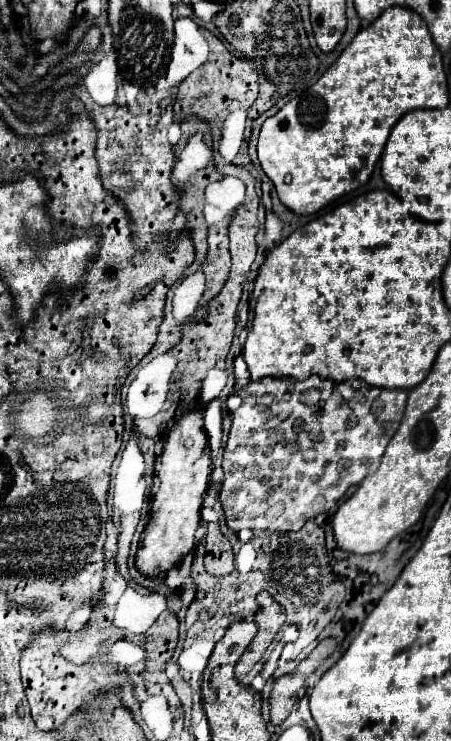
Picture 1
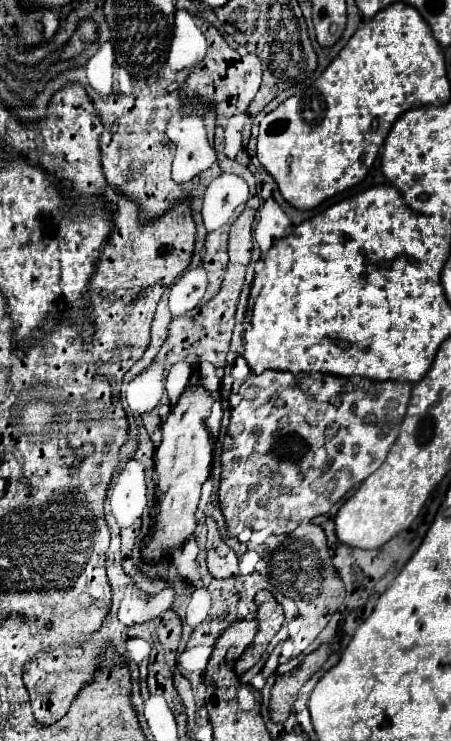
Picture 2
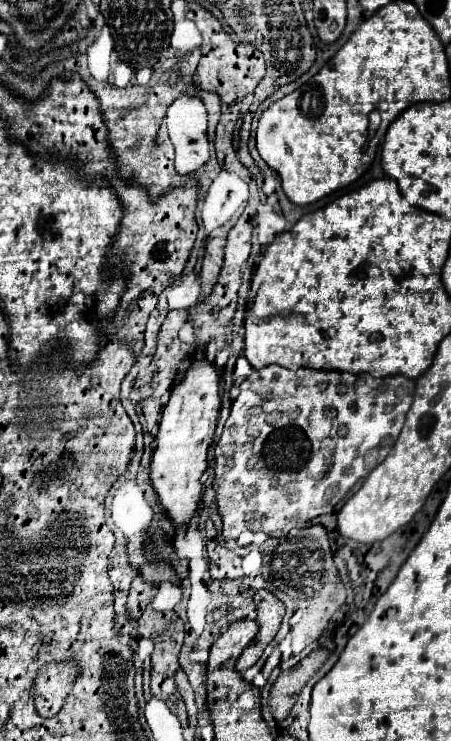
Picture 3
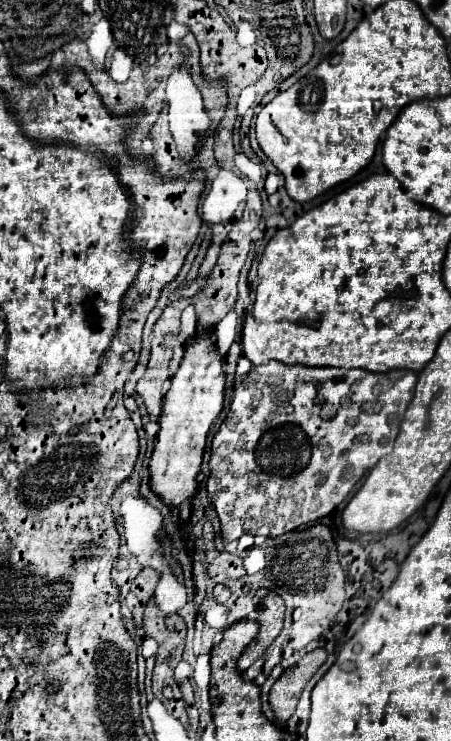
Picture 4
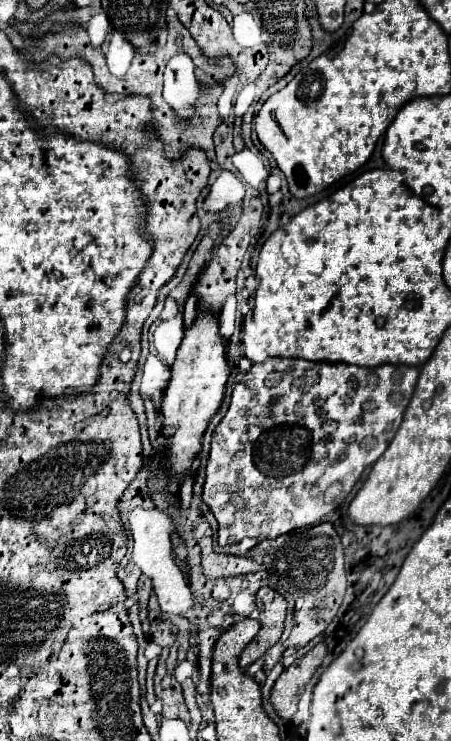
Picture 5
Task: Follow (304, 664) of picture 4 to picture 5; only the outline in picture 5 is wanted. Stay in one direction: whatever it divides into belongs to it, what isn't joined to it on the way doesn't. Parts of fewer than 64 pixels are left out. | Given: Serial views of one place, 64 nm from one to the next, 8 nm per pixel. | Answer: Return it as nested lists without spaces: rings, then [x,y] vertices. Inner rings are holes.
[[[320,642],[314,648],[310,648],[302,658],[298,658],[294,664],[284,668],[284,672],[278,676],[278,680],[272,686],[270,702],[274,704],[280,718],[290,720],[296,714],[298,700],[308,680],[314,676],[316,668],[322,664],[326,652],[328,652],[326,644]]]

